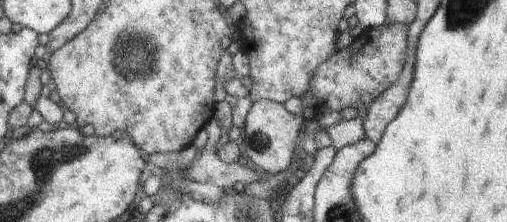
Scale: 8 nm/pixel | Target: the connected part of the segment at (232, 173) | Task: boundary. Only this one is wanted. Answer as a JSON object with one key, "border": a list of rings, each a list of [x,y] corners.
{"border":[[[211,118],[205,125],[208,140],[203,150],[199,151],[197,159],[187,166],[189,180],[205,182],[216,185],[222,190],[233,188],[233,185],[241,183],[248,186],[253,182],[259,182],[265,176],[259,170],[255,171],[249,166],[225,163],[218,155],[217,148],[221,139],[221,127],[216,118]]]}

